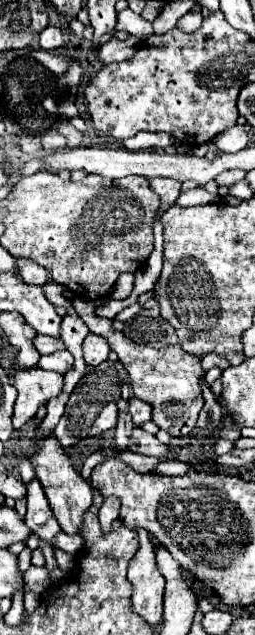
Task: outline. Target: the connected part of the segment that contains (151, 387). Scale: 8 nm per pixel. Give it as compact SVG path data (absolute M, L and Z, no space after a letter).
M75 298L73 302L75 312L83 318L83 322L89 326L89 330L93 334L101 334L103 338L107 338L111 350L117 352L119 360L123 362L125 370L129 372L131 378L131 388L133 388L133 396L151 404L153 408L153 422L169 432L171 436L189 436L191 430L195 428L197 416L203 408L203 396L201 396L201 378L203 378L203 368L199 364L201 356L193 356L189 352L185 352L181 346L167 346L161 350L143 346L143 344L135 344L133 340L129 340L127 336L123 336L123 332L113 330L113 320L97 316L95 314L95 306L89 300L81 300Z

